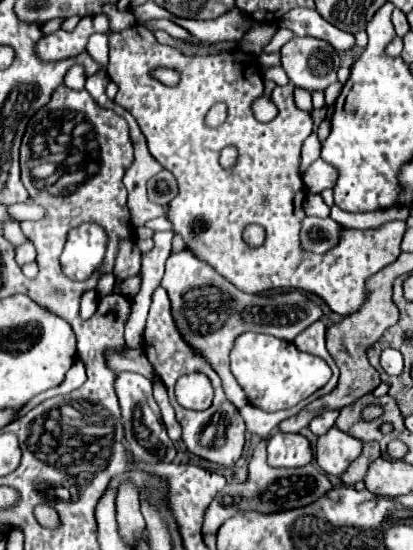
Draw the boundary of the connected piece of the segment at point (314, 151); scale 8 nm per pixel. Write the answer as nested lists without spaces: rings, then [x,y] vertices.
[[[312,132],[312,136],[306,138],[304,148],[302,148],[302,166],[300,166],[300,170],[306,172],[306,168],[310,168],[310,164],[318,158],[320,158],[320,140],[318,140],[316,132]]]

